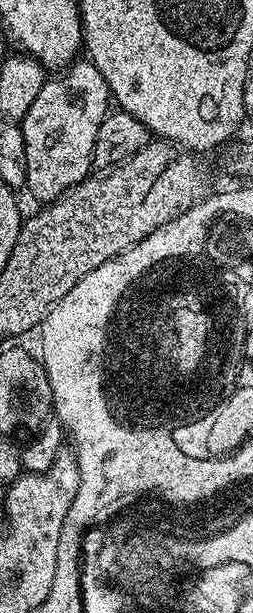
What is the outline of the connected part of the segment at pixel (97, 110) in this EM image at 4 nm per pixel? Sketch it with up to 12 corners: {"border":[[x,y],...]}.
{"border":[[94,63],[46,78],[19,120],[42,205],[89,178],[111,111]]}

